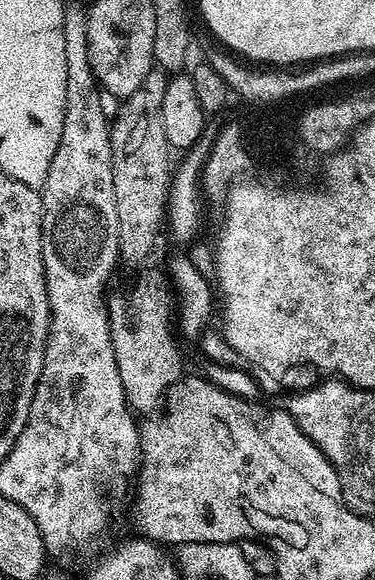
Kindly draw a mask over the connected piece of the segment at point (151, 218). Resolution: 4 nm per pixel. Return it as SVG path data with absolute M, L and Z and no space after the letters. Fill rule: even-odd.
M154 69L143 77L143 85L131 93L120 104L121 107L111 119L109 140L111 141L111 177L115 193L115 213L119 221L119 259L129 267L140 268L145 258L153 251L157 243L157 234L162 233L166 222L166 208L169 205L169 189L171 182L171 165L169 155L171 148L167 141L167 133L163 129L163 93L167 93L170 76L165 71Z

